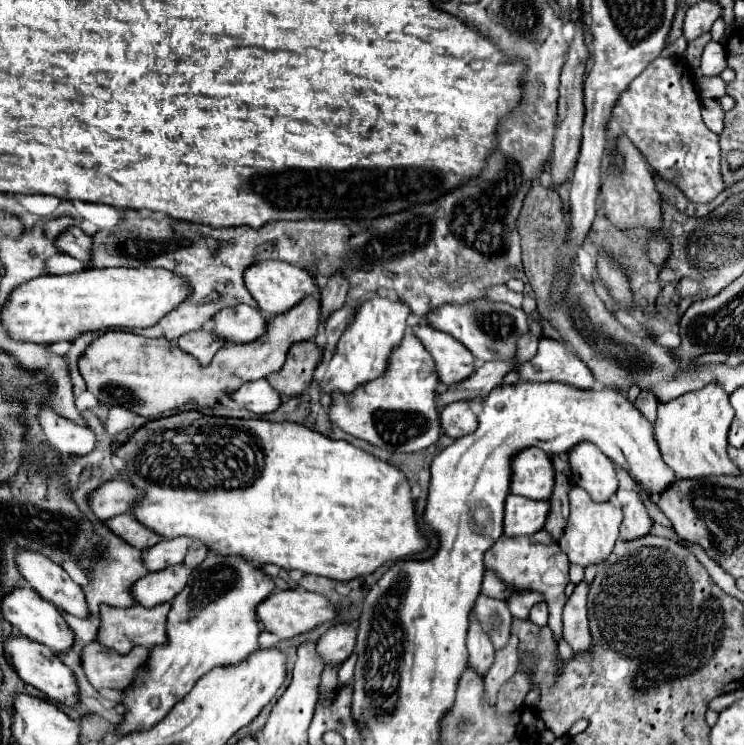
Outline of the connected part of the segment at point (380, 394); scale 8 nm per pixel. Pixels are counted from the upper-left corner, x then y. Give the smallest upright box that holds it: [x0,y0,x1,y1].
[329,333,441,453]

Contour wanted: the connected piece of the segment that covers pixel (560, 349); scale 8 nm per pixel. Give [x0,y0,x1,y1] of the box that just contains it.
[515,337,595,389]

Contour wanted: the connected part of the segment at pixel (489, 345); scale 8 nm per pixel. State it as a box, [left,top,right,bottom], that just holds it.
[427,299,531,361]

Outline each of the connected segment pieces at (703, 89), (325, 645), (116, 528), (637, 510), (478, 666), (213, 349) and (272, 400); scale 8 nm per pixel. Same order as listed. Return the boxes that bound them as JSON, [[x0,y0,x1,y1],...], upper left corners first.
[[697,75,725,99],[317,621,357,663],[105,513,163,549],[613,489,651,539],[467,613,493,673],[179,329,225,365],[229,379,281,415]]

